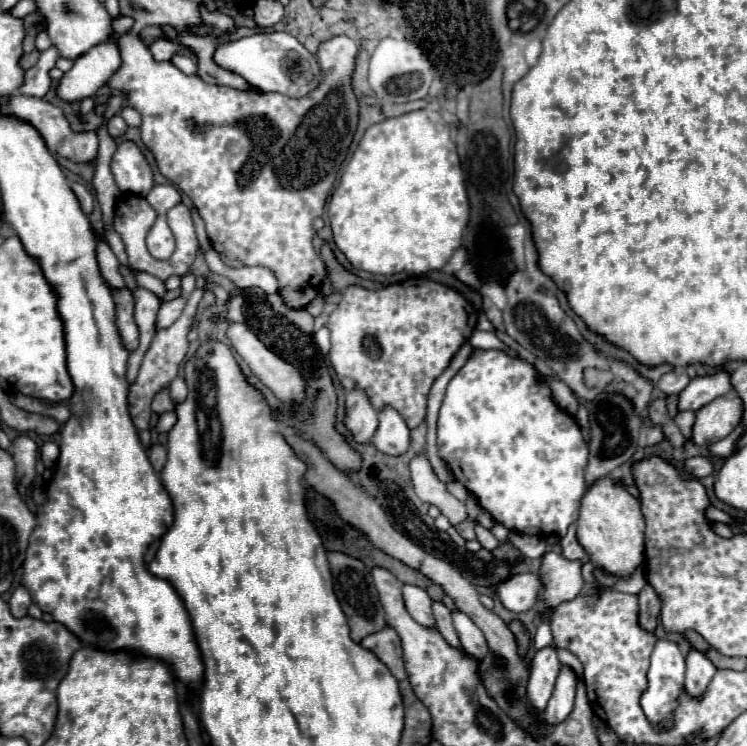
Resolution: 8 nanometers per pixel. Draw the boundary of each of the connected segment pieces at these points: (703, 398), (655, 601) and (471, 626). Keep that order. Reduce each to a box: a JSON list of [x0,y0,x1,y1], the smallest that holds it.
[[677,371,731,411],[639,585,661,633],[453,611,489,661]]

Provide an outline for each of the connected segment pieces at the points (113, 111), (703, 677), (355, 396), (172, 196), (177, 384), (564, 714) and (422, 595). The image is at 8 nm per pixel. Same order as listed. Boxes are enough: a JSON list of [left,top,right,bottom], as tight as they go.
[[103,96,125,123],[685,649,717,699],[343,389,379,443],[147,185,181,223],[171,377,187,401],[545,665,575,725],[403,585,435,627]]

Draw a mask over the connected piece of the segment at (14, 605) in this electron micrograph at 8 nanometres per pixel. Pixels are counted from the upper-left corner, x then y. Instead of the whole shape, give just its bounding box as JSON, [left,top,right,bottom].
[9,585,31,617]

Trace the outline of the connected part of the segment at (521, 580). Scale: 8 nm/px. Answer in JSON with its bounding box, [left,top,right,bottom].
[495,573,541,611]

